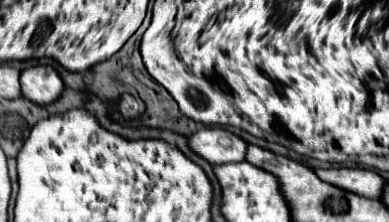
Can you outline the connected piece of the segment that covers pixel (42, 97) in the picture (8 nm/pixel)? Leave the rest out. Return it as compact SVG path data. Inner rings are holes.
M33 66L21 72L21 90L31 102L49 106L49 102L55 102L61 96L65 84L53 66Z

